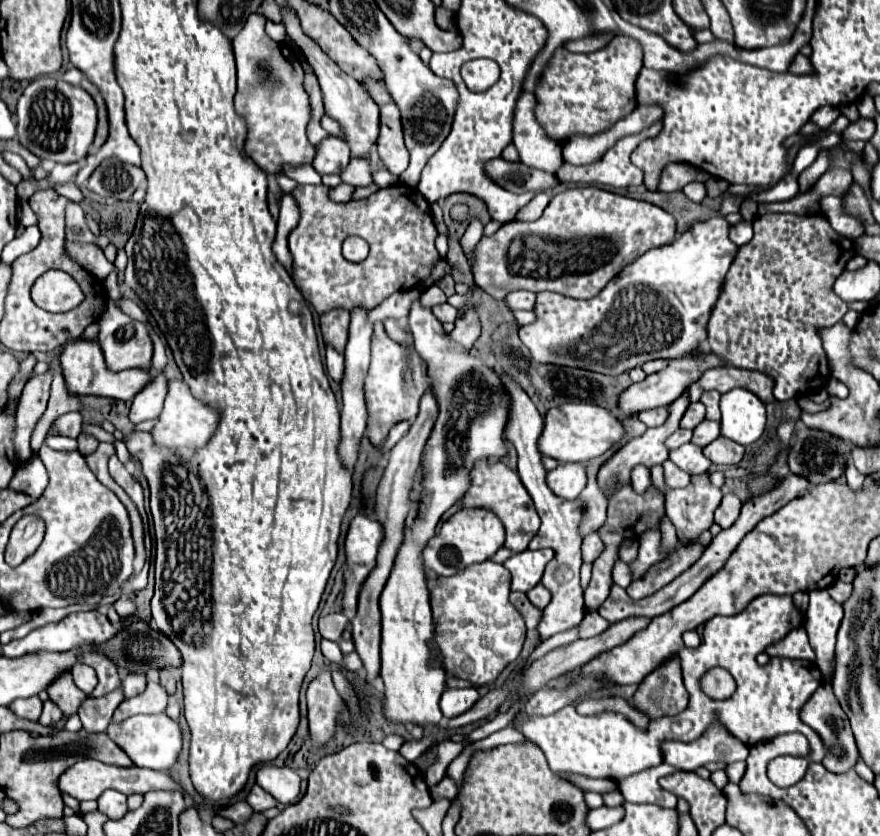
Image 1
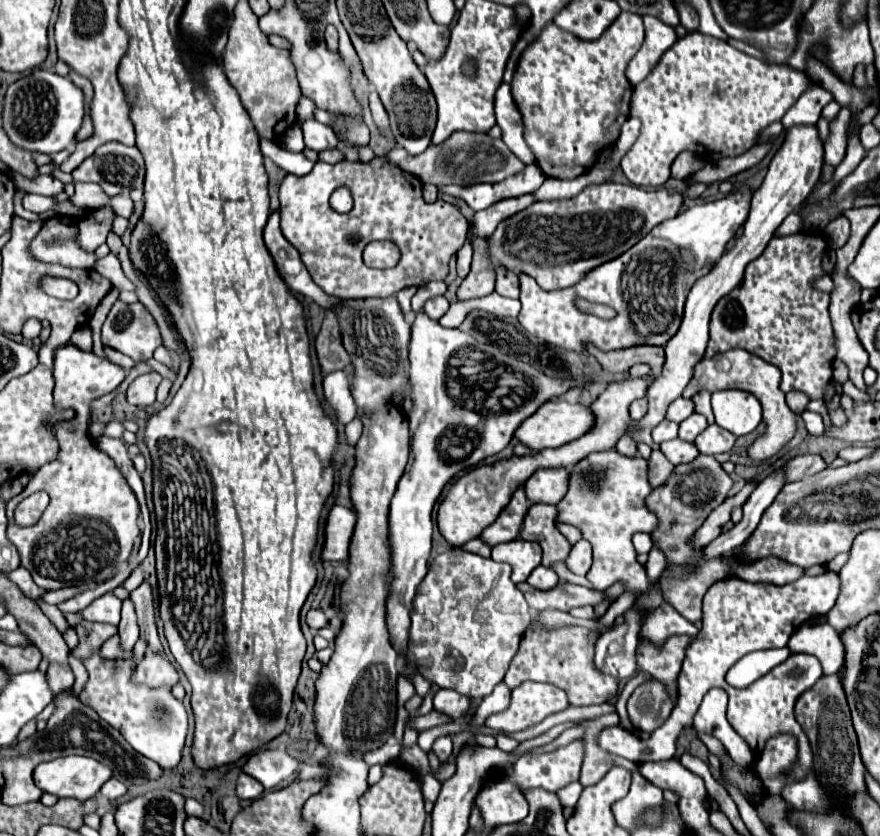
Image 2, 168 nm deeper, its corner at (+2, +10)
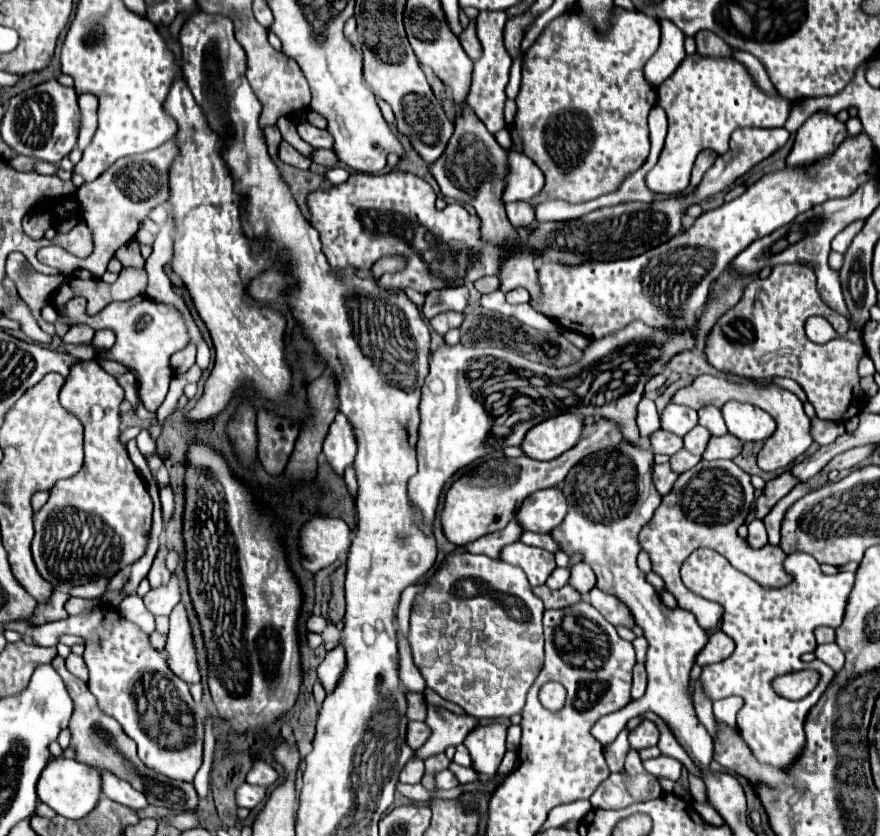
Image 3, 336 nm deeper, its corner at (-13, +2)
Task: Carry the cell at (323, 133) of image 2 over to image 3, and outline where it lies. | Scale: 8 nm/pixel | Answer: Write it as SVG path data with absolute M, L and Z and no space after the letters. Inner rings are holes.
M298 122L298 136L312 148L332 148L332 136L326 130L312 126L310 122Z

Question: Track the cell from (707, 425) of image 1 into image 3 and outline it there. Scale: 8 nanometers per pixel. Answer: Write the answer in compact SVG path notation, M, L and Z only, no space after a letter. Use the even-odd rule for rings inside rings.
M694 426L682 440L684 440L684 448L694 454L694 456L702 456L706 444L708 444L708 438L710 438L710 432L702 426Z

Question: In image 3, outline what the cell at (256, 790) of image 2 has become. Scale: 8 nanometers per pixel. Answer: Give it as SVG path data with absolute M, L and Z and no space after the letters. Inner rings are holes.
M242 784L236 788L236 804L238 808L256 808L262 800L266 798L266 788L252 786L252 784Z

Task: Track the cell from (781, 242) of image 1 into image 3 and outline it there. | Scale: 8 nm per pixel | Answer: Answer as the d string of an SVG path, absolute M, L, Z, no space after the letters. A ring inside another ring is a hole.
M784 264L784 266L774 266L770 276L766 280L752 280L740 298L736 306L726 310L716 324L712 326L706 346L704 346L704 356L706 360L722 370L722 372L732 372L744 378L774 378L774 376L786 376L796 380L802 390L806 392L808 400L812 402L816 416L822 420L836 420L836 422L846 422L860 414L862 402L864 402L864 392L860 388L860 376L858 376L858 362L864 354L864 347L860 344L844 340L844 338L834 338L826 344L814 344L806 338L804 334L804 322L810 316L824 316L838 334L848 332L848 320L828 308L818 290L816 290L816 276L812 268L804 264Z

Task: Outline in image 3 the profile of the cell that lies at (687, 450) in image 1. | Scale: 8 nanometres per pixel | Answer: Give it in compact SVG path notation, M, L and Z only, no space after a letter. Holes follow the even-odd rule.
M680 450L680 452L676 452L676 454L670 458L670 468L672 468L676 474L682 474L682 472L690 470L692 466L696 466L698 462L700 462L698 456L692 456L690 452Z

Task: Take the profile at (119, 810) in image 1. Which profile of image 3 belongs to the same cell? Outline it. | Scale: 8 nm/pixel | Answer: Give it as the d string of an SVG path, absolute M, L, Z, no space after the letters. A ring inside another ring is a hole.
M100 770L100 778L102 778L102 794L106 794L110 800L124 804L128 808L134 808L134 810L142 810L148 806L146 796L134 790L126 780L114 776L108 770Z

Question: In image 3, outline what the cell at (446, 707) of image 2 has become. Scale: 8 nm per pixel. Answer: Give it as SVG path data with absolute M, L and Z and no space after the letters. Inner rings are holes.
M426 704L426 726L430 728L430 736L424 742L422 748L414 752L414 758L426 760L430 756L436 756L444 752L448 746L458 746L468 736L468 730L476 726L478 720L472 720L472 716L456 716L446 708Z

